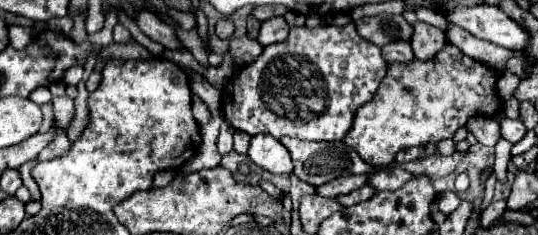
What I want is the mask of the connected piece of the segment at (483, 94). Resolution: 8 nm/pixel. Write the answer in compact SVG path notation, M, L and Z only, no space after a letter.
M448 43L432 61L416 59L388 65L388 73L382 79L374 101L358 109L344 143L368 165L382 167L394 163L396 153L402 149L454 137L456 129L464 127L472 115L496 117L500 111L502 101L496 93L494 69L466 57Z

